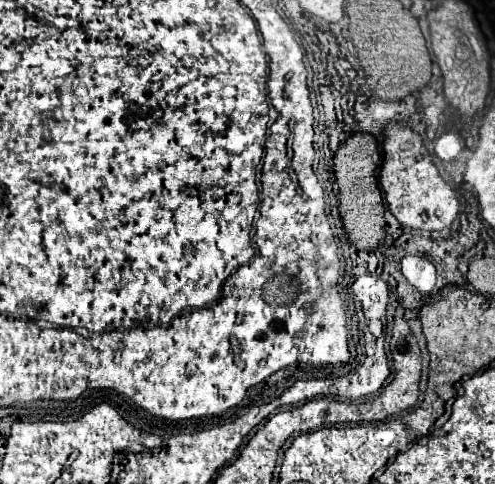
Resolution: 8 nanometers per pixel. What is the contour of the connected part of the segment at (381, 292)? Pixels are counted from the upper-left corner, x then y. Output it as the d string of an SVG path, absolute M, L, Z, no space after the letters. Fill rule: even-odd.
M368 275L358 277L352 289L364 307L364 315L367 320L386 317L390 291L388 291L388 285L380 277L368 277Z

